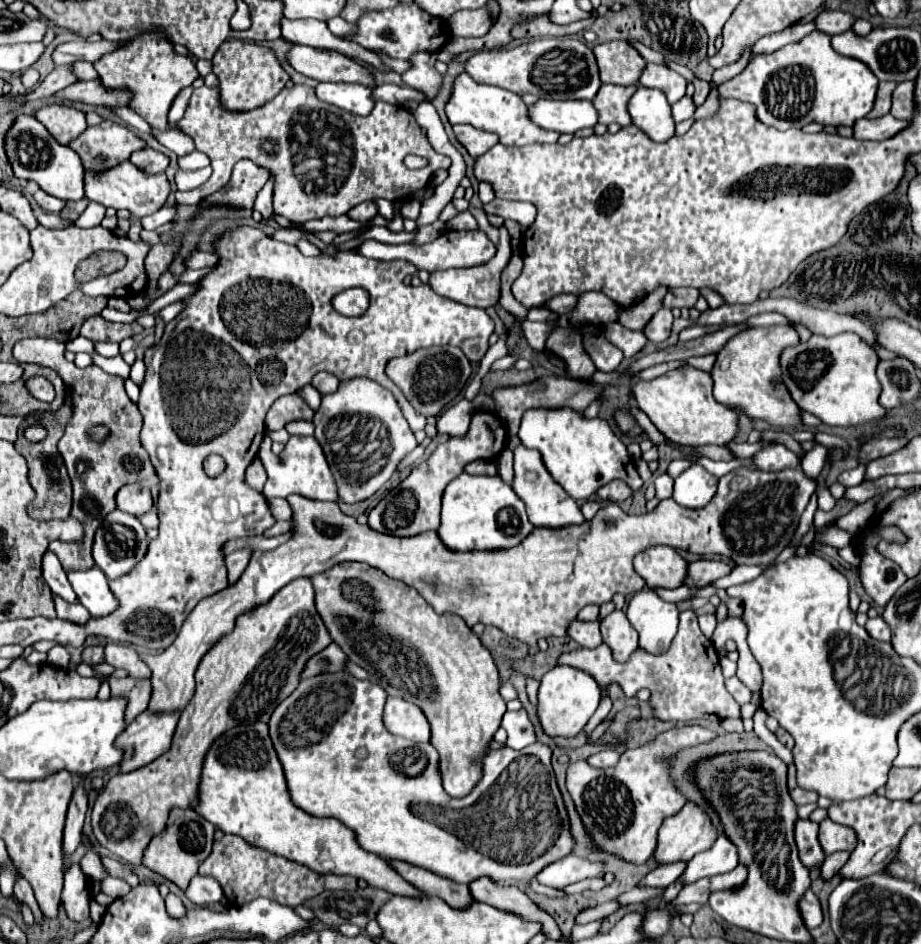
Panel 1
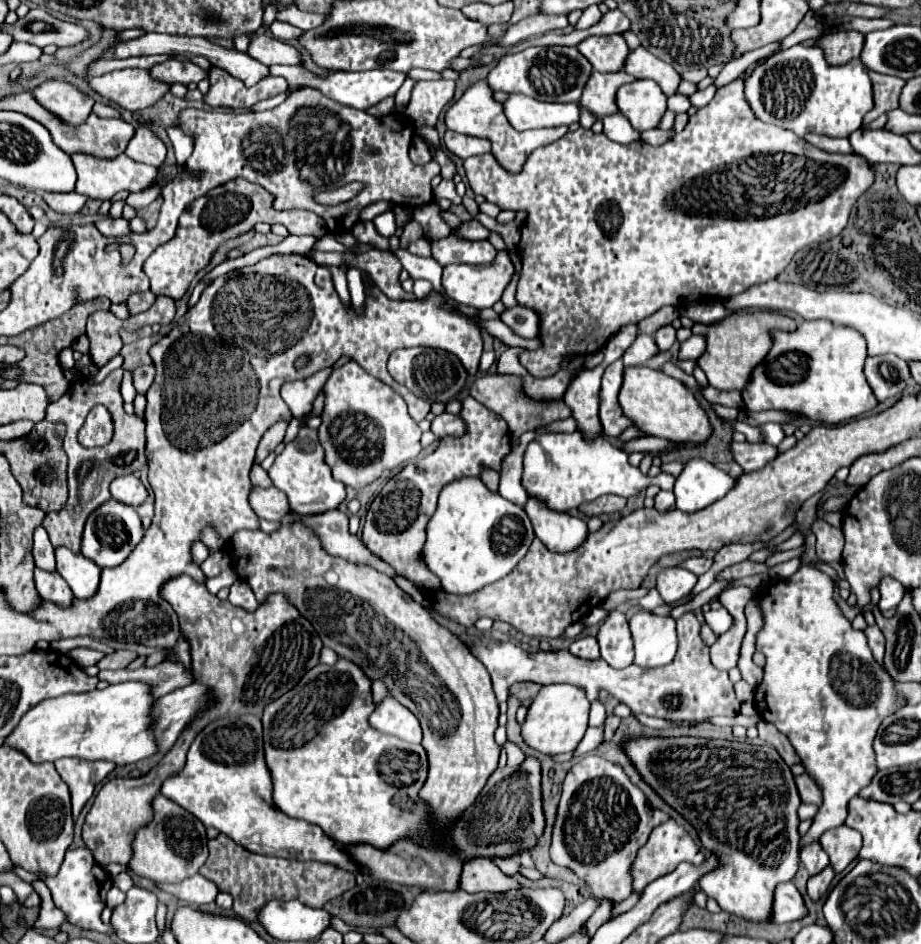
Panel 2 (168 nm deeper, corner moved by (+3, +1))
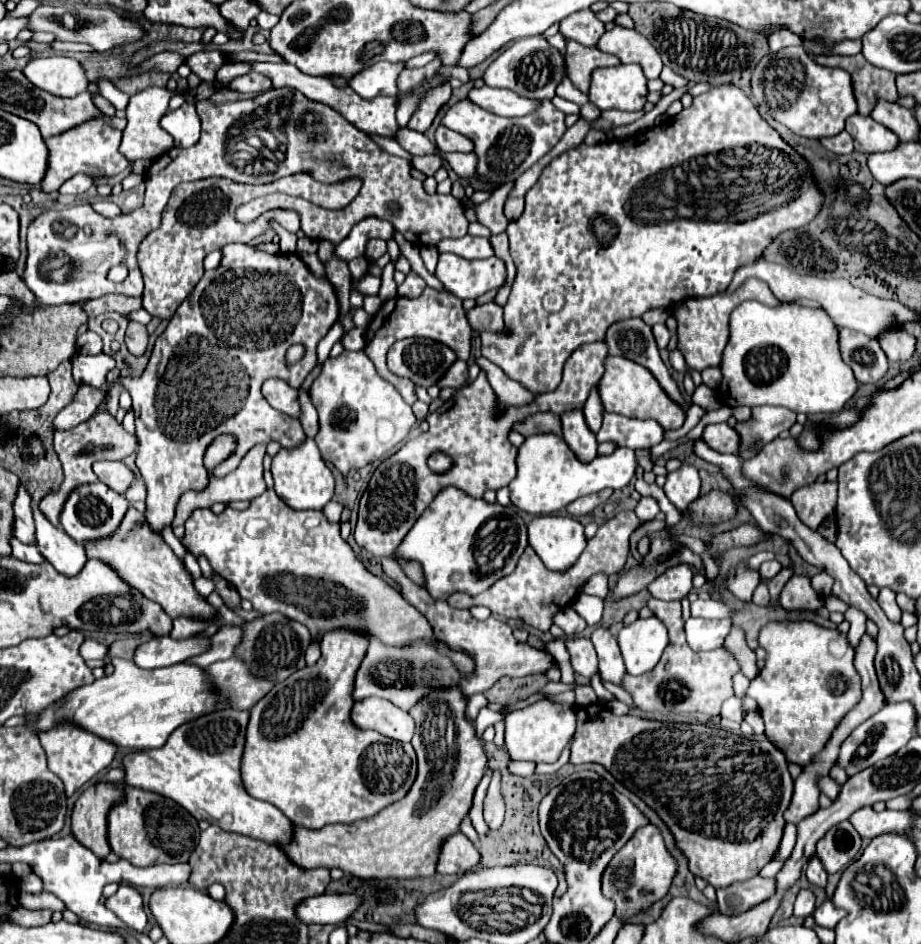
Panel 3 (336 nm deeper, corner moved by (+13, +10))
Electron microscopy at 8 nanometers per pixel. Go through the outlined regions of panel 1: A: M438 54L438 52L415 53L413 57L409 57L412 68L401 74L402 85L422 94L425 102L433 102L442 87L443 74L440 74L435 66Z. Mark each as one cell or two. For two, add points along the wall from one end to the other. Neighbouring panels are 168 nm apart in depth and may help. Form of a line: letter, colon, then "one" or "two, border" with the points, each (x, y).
A: one

